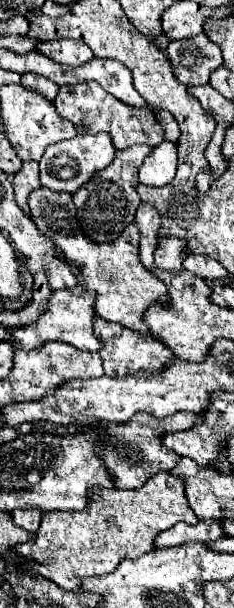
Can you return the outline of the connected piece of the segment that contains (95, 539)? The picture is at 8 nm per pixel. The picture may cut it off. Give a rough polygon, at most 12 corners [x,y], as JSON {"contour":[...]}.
{"contour":[[183,478],[43,514],[23,568],[75,592],[197,524]]}

